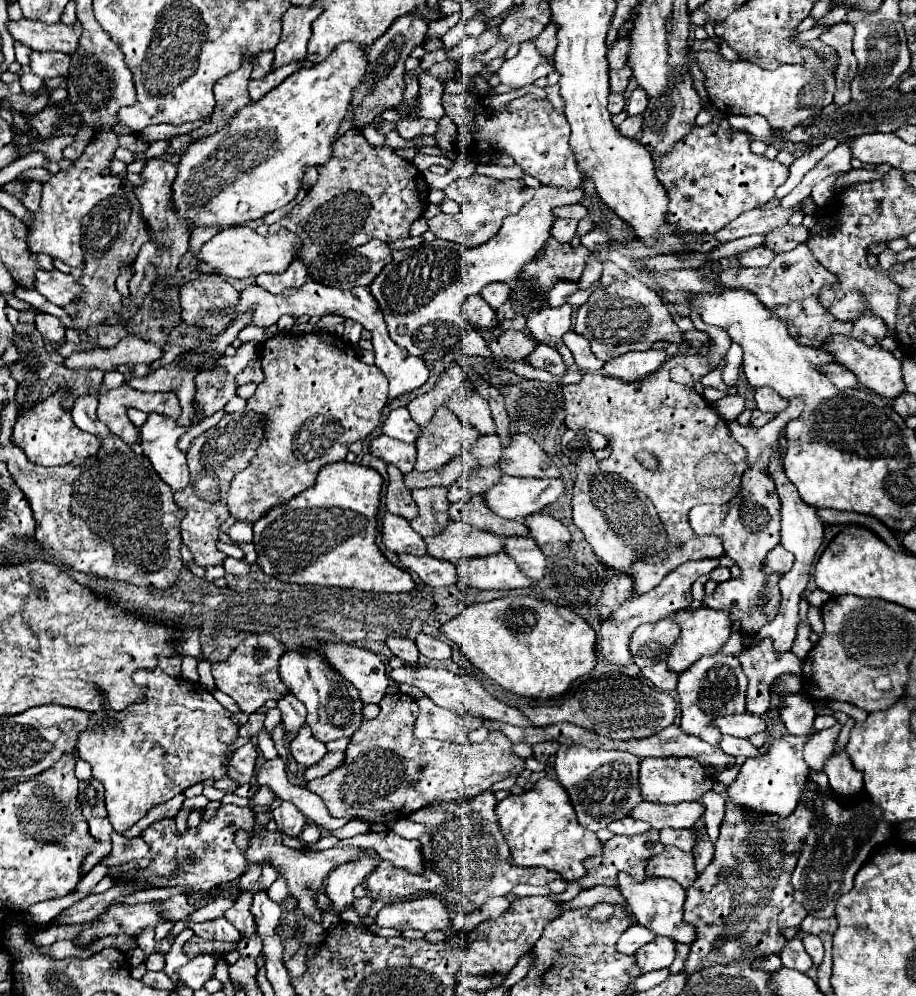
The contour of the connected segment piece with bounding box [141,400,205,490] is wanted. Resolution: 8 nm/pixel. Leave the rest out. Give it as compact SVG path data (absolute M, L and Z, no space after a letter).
M193 400L193 408L195 408L195 416L191 420L189 426L179 426L177 420L169 420L169 416L161 416L159 412L151 412L147 414L147 422L141 426L141 446L143 446L143 454L149 458L149 462L153 464L155 472L173 488L173 490L181 490L189 484L189 468L187 468L187 462L185 462L185 452L179 450L177 442L179 438L191 430L193 426L197 426L199 422L205 420L203 416L203 408L199 402Z

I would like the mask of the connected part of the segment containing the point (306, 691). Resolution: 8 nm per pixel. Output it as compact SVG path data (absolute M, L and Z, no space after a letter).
M291 650L281 656L279 662L281 682L289 688L289 692L305 704L307 708L307 724L313 730L313 736L321 742L331 742L337 738L349 738L363 722L363 700L359 698L357 688L353 684L345 684L341 672L333 670L331 664L321 656L321 652L303 654L299 650Z

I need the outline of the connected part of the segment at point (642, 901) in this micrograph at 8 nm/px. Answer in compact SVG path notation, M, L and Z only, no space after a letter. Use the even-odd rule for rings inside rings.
M619 872L619 890L621 890L623 898L627 900L629 908L633 910L637 922L641 926L653 930L657 936L669 936L675 942L685 942L685 944L691 944L697 938L693 926L683 922L685 890L675 880L645 876L645 880L639 882L639 880L633 880L633 876L629 876L627 872Z

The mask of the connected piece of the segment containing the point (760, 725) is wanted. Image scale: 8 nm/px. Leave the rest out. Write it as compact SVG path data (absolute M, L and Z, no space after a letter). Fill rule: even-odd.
M755 714L721 716L721 718L713 720L713 724L719 726L721 734L739 736L739 738L749 738L751 734L757 734L757 732L765 732L767 730L765 718L763 716L755 716Z

